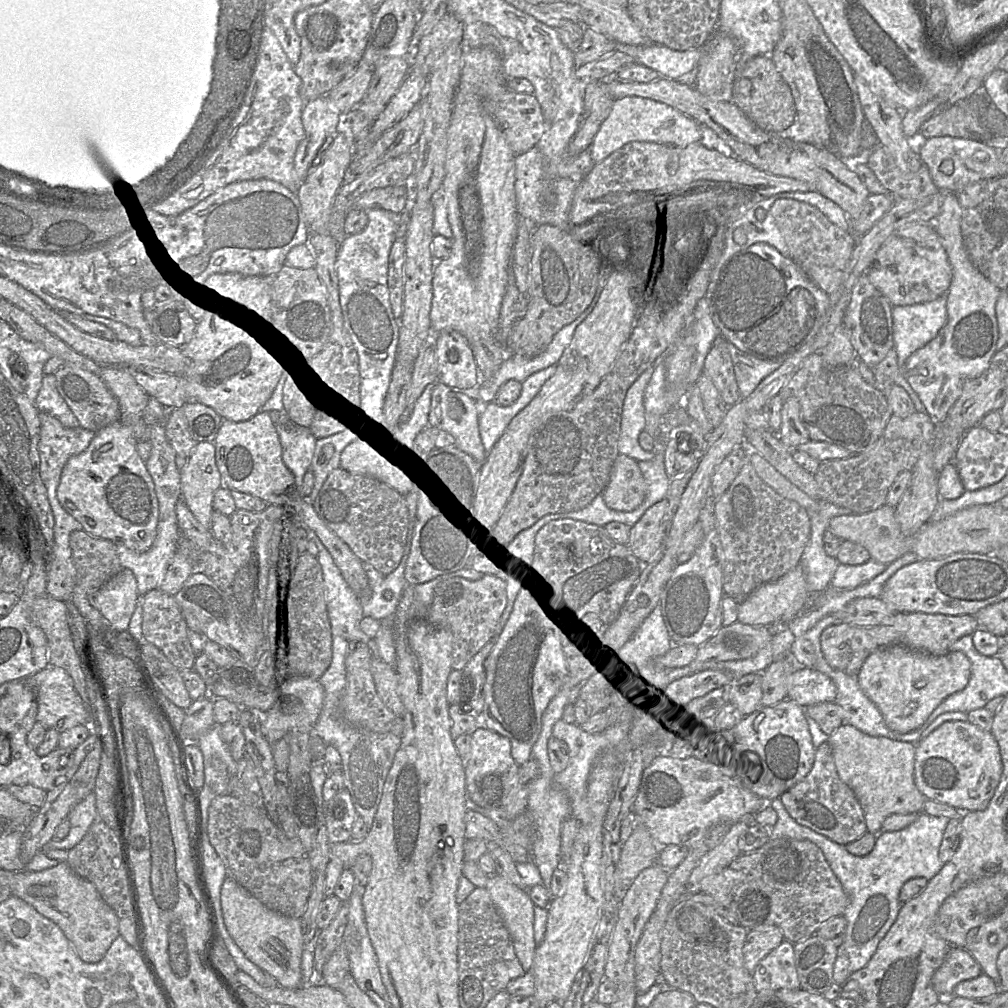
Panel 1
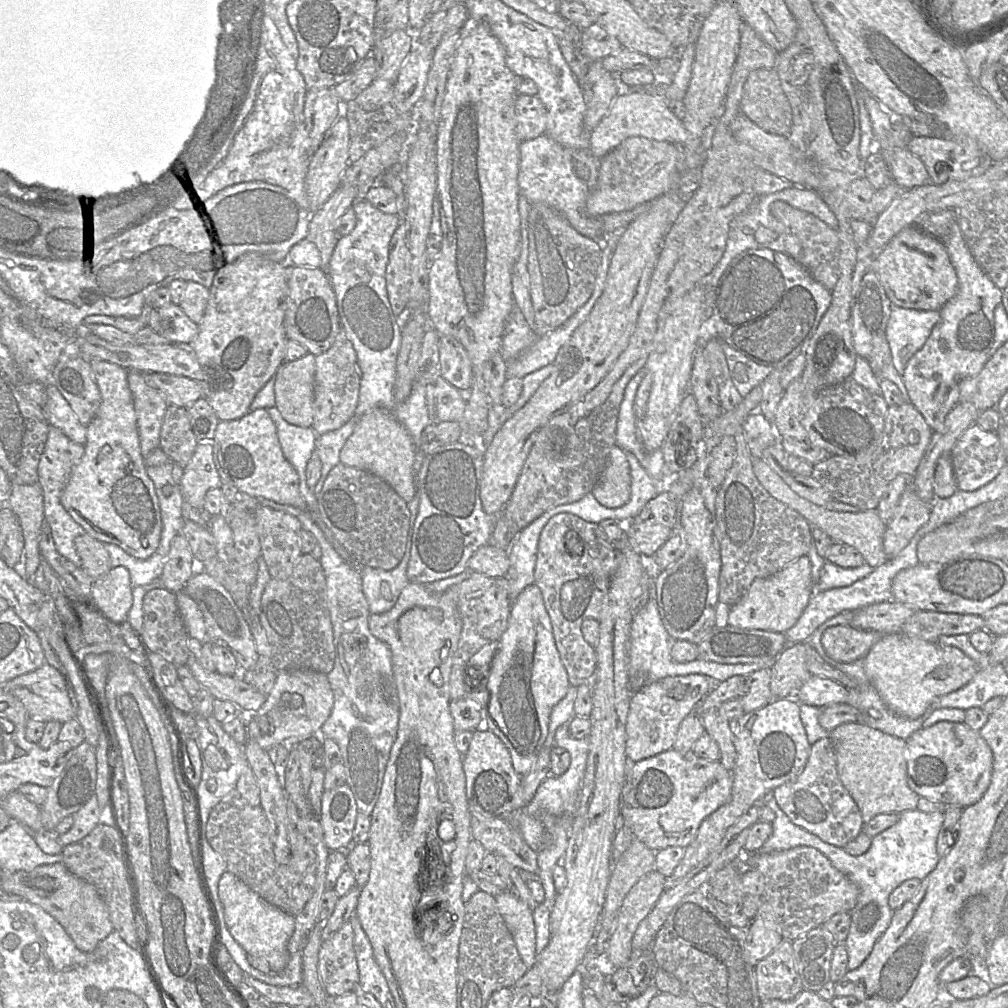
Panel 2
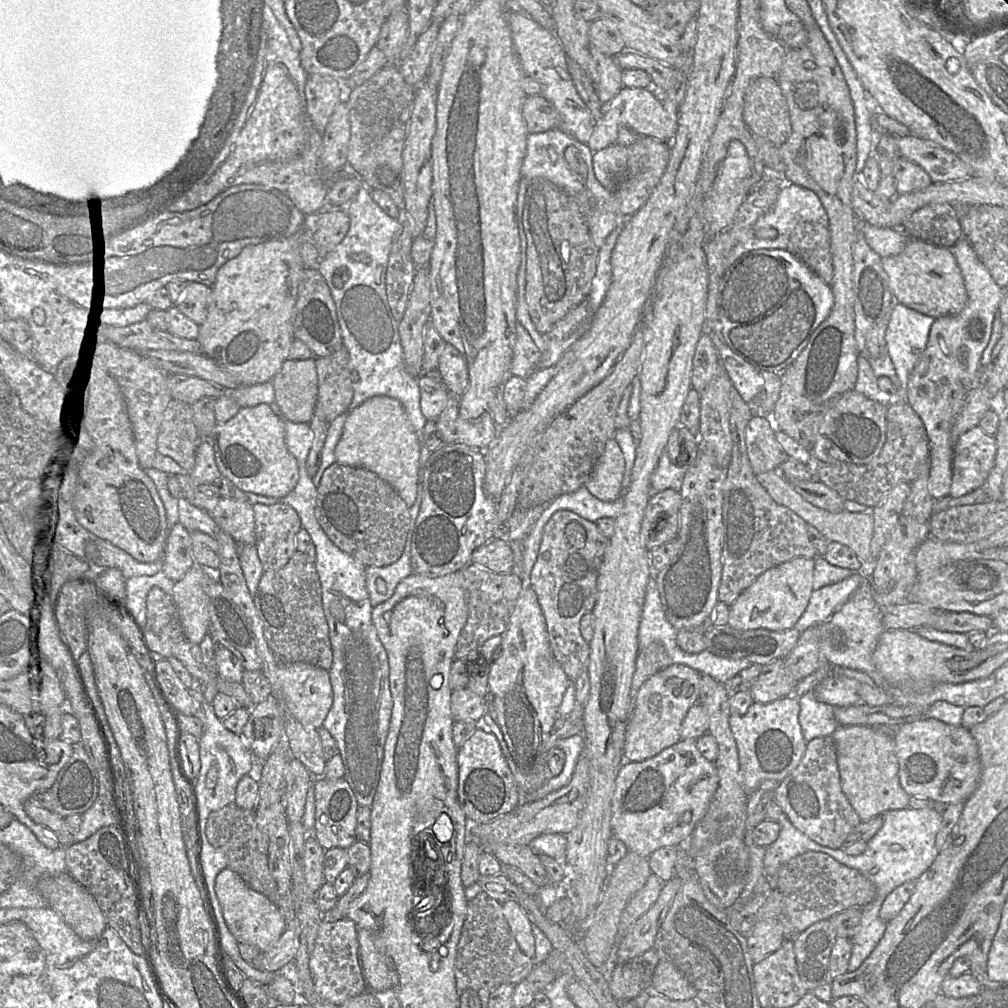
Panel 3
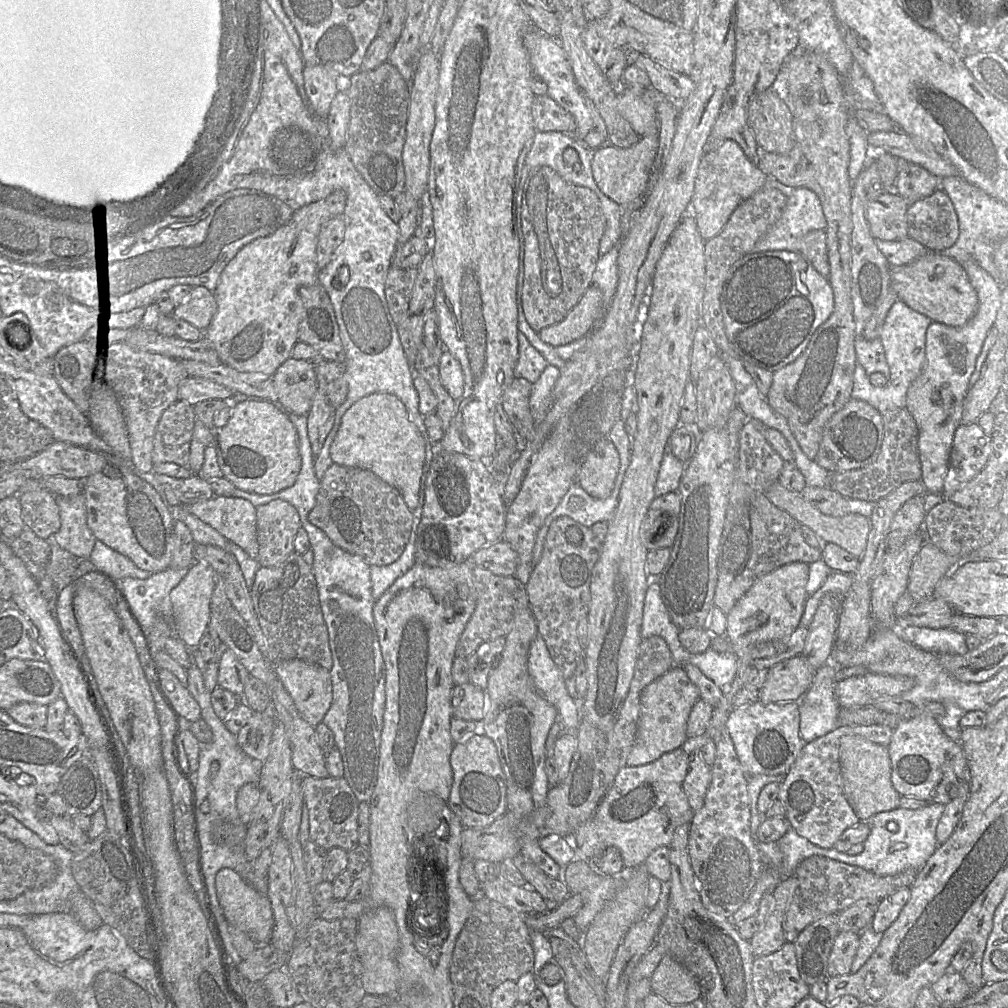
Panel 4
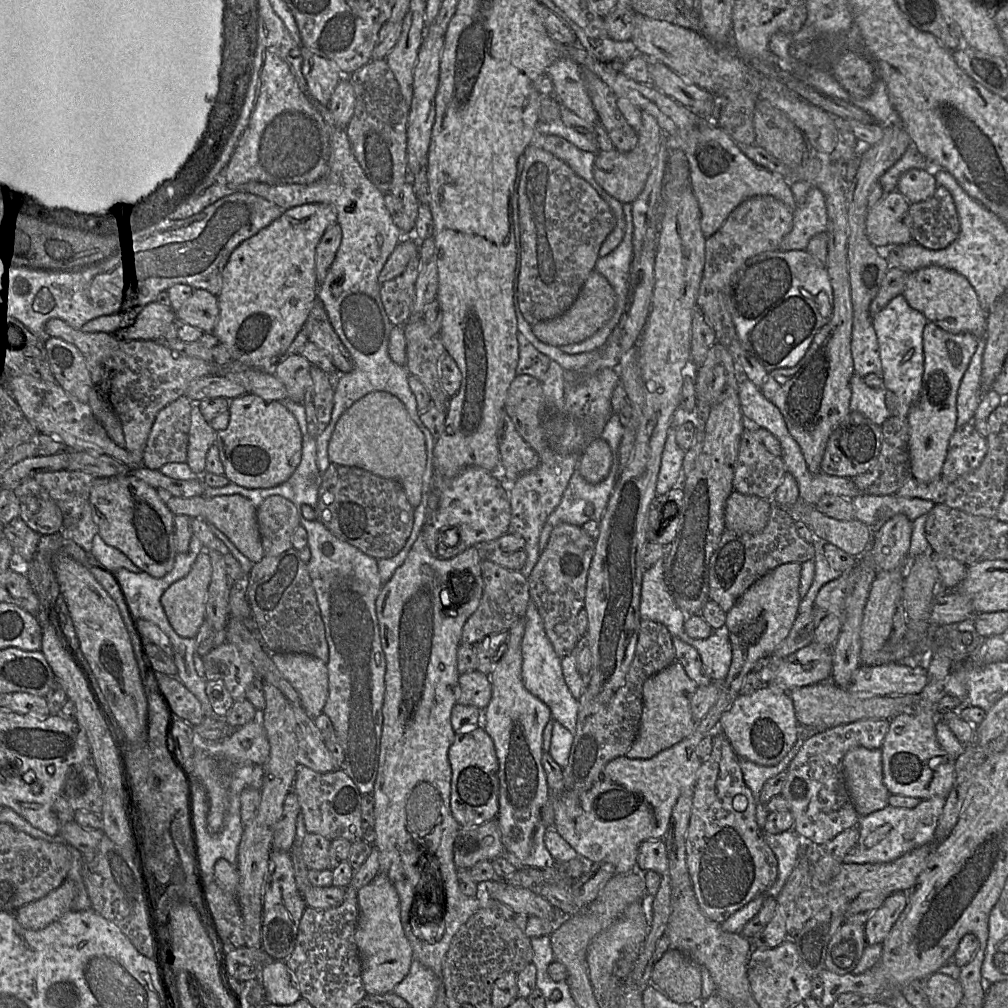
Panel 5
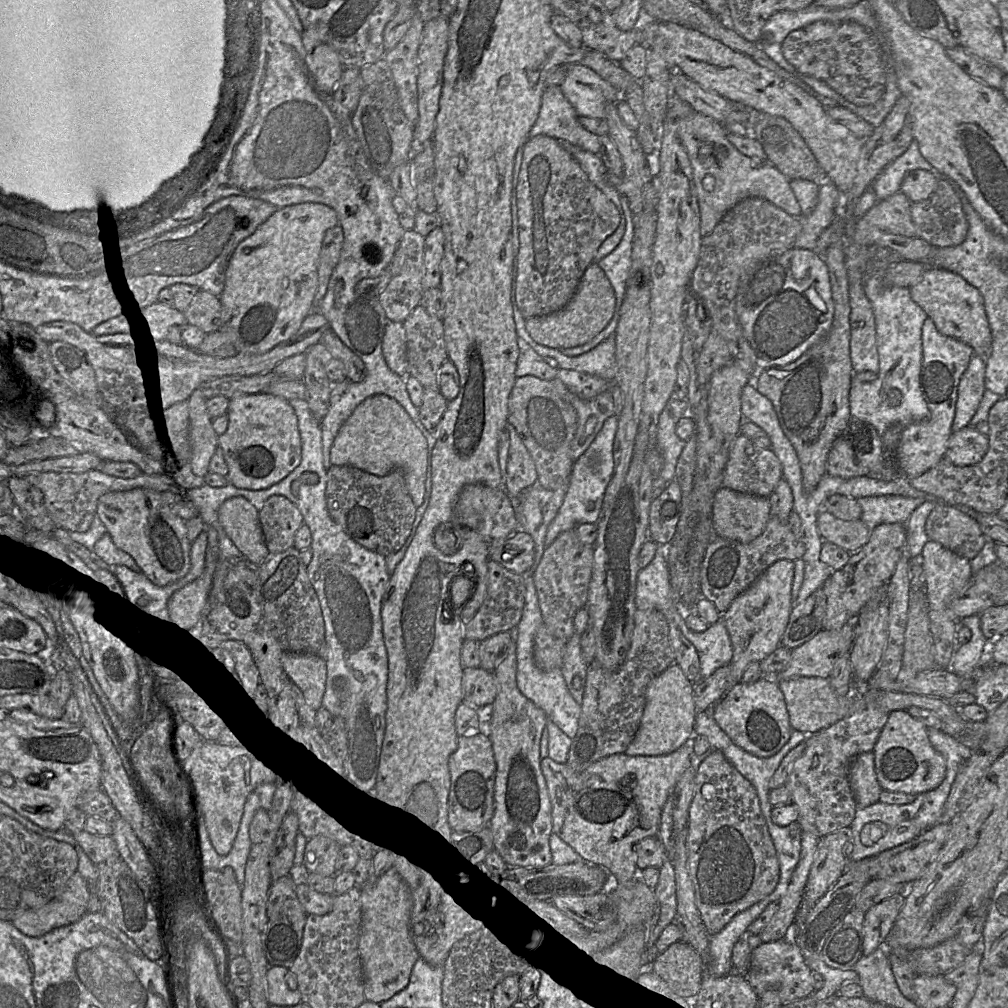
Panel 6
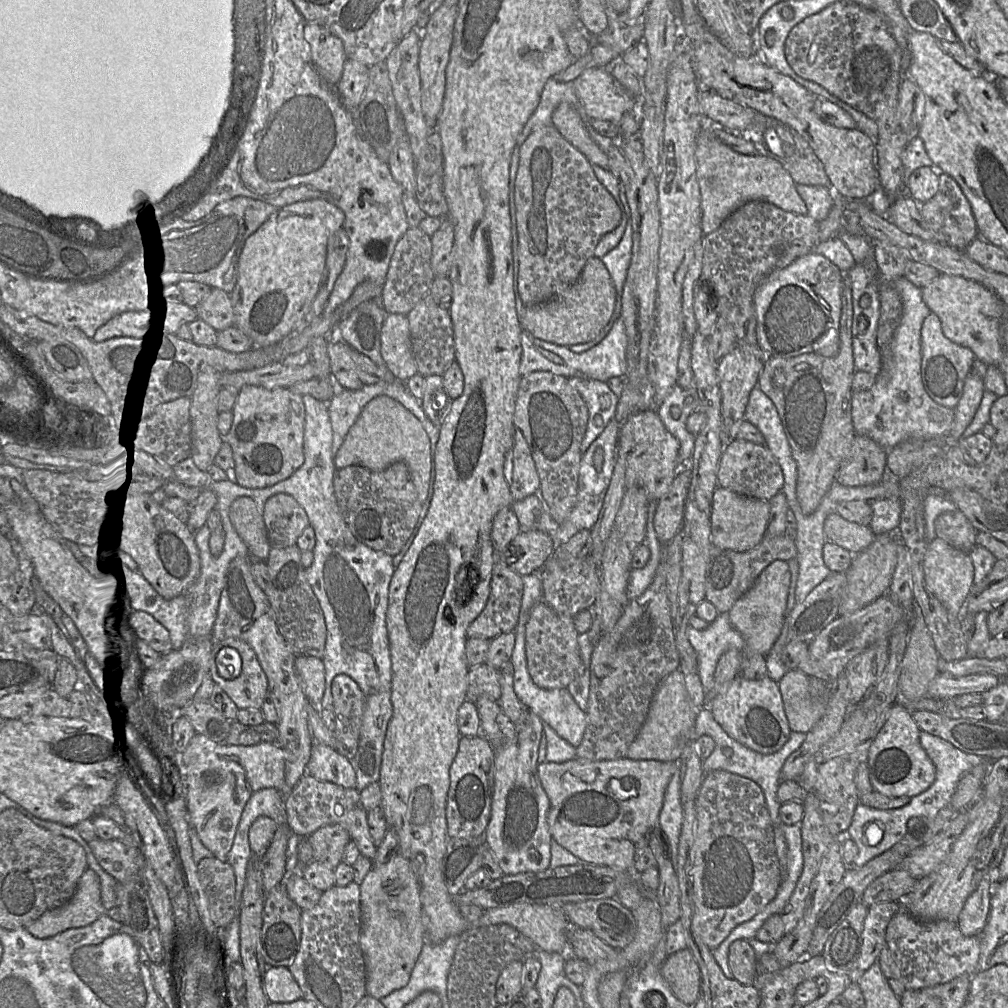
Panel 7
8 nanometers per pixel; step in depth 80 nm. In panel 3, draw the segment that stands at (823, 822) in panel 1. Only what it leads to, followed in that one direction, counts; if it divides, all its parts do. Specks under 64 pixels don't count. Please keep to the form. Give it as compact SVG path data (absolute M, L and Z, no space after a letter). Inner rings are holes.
M832 735L817 737L806 743L798 766L778 784L773 798L798 830L832 849L843 848L850 831L862 821L842 791Z

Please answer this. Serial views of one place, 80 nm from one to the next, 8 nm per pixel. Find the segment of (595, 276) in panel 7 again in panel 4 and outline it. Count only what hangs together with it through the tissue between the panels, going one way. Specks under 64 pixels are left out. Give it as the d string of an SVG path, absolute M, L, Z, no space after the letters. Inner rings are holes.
M592 284L576 306L560 322L538 332L545 343L558 347L588 334L605 313L601 290Z

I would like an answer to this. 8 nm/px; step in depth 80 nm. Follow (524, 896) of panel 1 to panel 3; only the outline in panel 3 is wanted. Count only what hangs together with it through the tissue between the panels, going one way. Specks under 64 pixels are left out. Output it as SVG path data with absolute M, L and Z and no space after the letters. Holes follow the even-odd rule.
M516 901L502 904L504 917L521 951L529 958L535 955L535 939L532 924L521 905Z

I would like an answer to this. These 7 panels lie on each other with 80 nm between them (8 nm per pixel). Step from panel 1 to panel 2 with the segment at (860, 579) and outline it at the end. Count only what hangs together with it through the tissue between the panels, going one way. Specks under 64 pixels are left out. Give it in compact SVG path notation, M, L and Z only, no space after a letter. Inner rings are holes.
M826 561L819 580L814 584L814 592L850 586L868 576L873 570L874 568L866 563L856 568L843 568Z

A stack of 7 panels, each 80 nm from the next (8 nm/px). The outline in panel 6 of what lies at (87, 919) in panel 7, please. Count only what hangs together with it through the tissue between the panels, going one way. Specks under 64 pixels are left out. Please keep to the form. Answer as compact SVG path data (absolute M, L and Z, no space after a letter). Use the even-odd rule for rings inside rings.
M75 872L59 895L39 908L24 911L11 922L23 934L40 937L79 920L87 912L89 897L86 880Z

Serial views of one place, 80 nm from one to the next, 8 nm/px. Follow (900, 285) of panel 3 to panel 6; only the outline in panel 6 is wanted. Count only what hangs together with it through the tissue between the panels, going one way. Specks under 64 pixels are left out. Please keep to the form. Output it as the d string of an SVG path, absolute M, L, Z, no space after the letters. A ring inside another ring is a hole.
M931 266L909 290L913 301L933 320L940 333L970 345L974 354L986 361L992 350L992 334L983 297L977 288L954 272Z

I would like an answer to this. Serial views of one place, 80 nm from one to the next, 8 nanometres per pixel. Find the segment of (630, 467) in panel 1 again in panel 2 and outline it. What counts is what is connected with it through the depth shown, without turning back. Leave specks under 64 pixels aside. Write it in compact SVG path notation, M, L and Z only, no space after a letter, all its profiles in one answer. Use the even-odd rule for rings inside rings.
M619 446L611 448L607 465L591 494L607 508L618 508L631 497L631 470L626 453Z

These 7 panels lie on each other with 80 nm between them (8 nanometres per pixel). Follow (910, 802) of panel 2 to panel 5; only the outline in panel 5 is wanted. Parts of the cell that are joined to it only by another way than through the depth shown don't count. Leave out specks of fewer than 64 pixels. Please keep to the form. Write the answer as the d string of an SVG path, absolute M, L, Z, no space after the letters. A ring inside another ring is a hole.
M851 748L843 757L846 789L859 816L889 805L890 792L883 781L881 748Z

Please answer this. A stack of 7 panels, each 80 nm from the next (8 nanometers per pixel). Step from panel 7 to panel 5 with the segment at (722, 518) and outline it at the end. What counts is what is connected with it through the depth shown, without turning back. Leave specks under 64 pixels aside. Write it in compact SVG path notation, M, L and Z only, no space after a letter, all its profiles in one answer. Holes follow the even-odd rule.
M733 491L726 500L725 528L738 533L756 534L767 525L771 499Z

